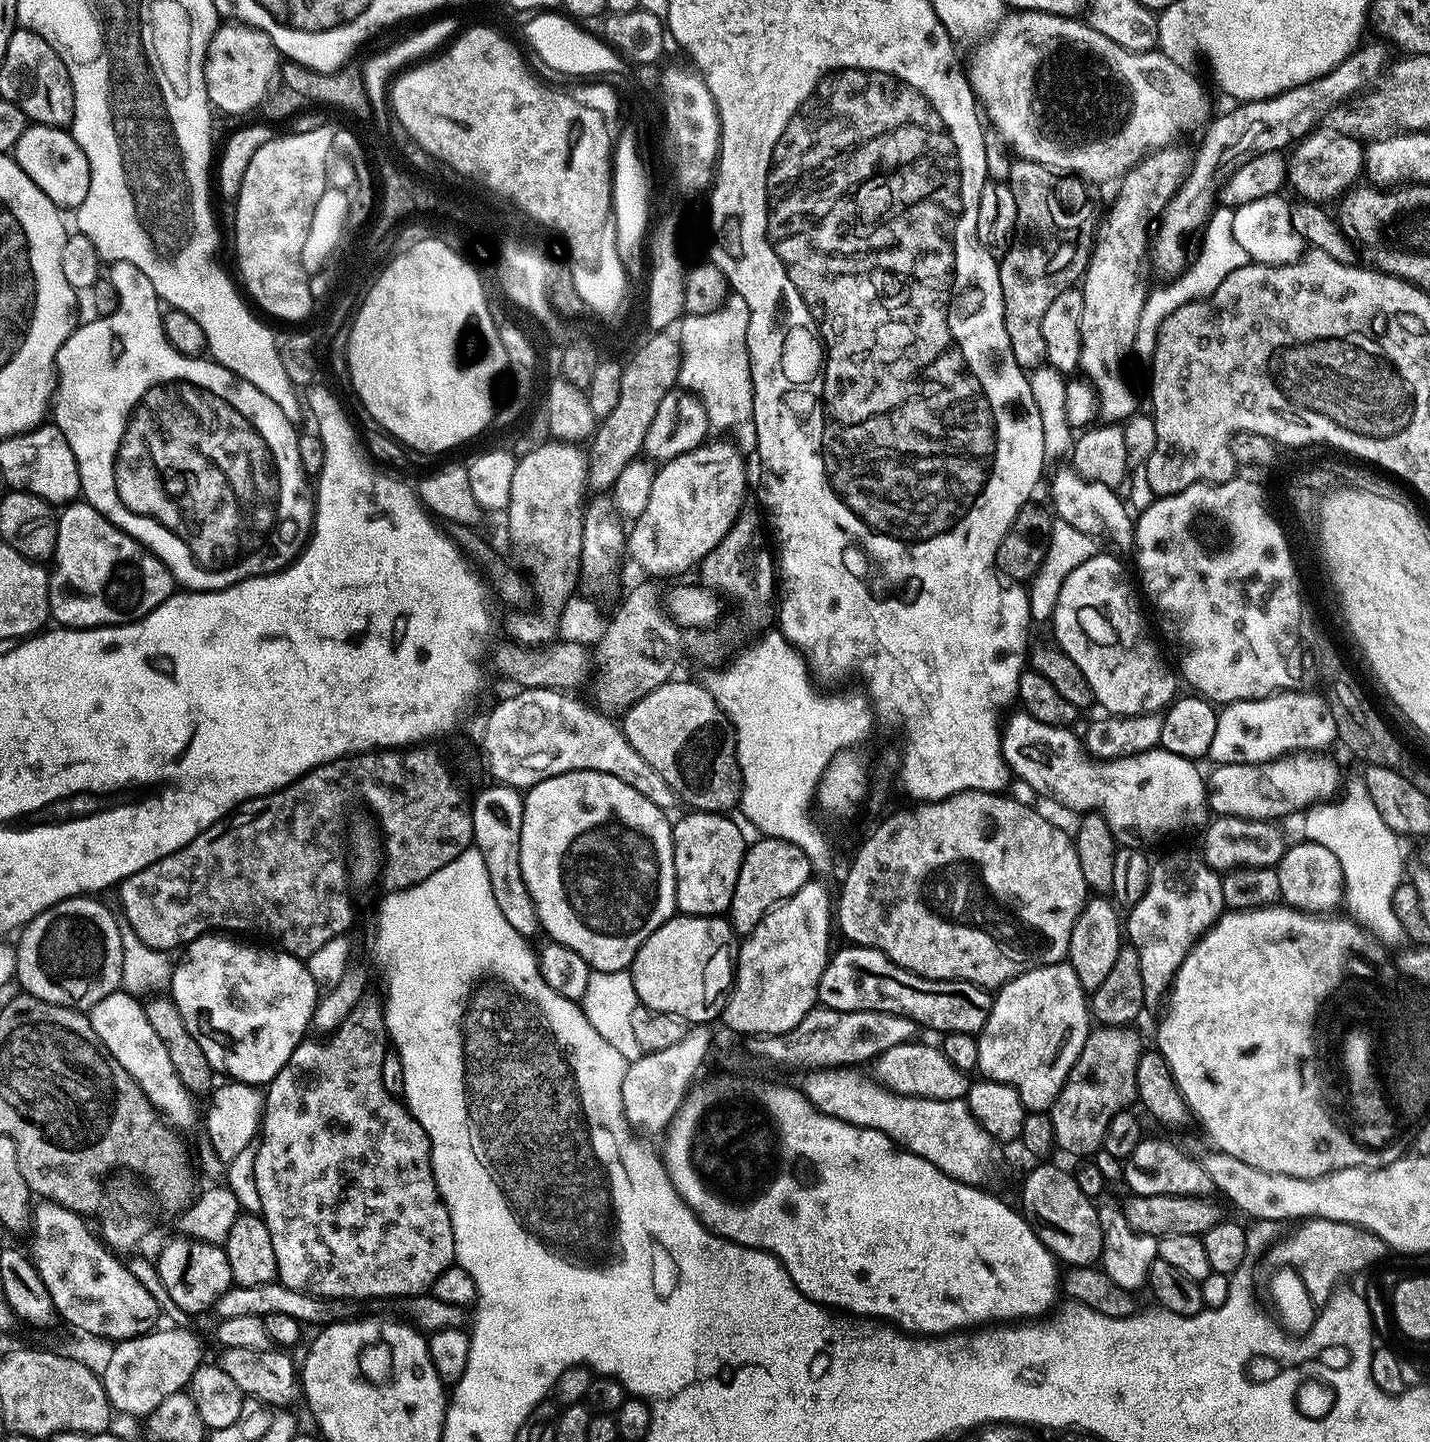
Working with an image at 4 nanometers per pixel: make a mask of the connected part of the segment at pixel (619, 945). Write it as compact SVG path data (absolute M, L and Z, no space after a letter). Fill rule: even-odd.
M582 770L581 772L567 772L558 774L554 778L546 778L538 782L533 788L527 789L522 796L524 813L522 814L522 842L520 843L520 865L522 878L530 890L530 898L536 907L543 931L549 932L549 937L558 938L563 948L569 948L576 955L581 956L588 963L589 969L598 971L618 972L625 966L631 965L636 951L662 926L671 920L677 911L676 906L676 871L674 870L674 850L672 849L673 821L667 820L665 809L654 806L650 798L642 798L634 786L626 786L618 778L601 772Z

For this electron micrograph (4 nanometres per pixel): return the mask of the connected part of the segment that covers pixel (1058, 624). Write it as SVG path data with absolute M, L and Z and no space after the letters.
M1092 556L1062 582L1050 627L1056 631L1054 640L1058 647L1070 654L1074 666L1086 674L1093 701L1101 704L1105 713L1113 716L1156 714L1167 709L1177 695L1178 676L1160 657L1140 613L1141 597L1134 584L1132 589L1123 566L1115 560L1117 557L1112 556Z

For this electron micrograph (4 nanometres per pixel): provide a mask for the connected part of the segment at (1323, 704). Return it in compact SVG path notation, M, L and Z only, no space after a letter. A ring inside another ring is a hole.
M1281 690L1273 692L1270 696L1263 696L1257 700L1239 700L1233 704L1225 704L1219 709L1216 725L1214 726L1214 742L1210 742L1210 750L1207 754L1209 761L1213 760L1213 765L1230 763L1266 763L1268 760L1276 760L1288 753L1295 753L1301 750L1324 750L1327 744L1335 745L1337 743L1336 730L1333 715L1330 712L1330 706L1323 695L1315 696L1312 692L1288 692L1292 690Z

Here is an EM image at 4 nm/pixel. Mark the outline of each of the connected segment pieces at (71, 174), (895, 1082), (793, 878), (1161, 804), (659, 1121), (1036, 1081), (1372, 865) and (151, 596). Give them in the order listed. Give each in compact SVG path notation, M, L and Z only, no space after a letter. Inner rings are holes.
M29 123L18 138L14 159L17 166L34 182L34 186L38 186L38 190L42 190L42 194L46 194L46 198L50 198L50 202L54 202L57 208L75 210L82 206L82 202L86 202L86 190L90 190L90 162L86 162L86 154L72 137L71 131L52 128L49 124Z
M918 1041L899 1043L877 1057L874 1067L879 1074L879 1081L893 1092L907 1096L922 1096L940 1101L965 1099L972 1083L969 1073L954 1066L941 1047Z
M760 838L757 844L747 845L744 857L738 870L738 882L734 886L732 906L730 909L730 928L740 938L746 937L758 926L758 922L784 900L795 892L802 890L808 880L813 879L814 869L810 858L785 840Z
M1018 710L1001 731L1004 760L1009 769L1034 791L1050 794L1060 805L1076 812L1075 814L1099 813L1110 826L1112 835L1123 847L1146 848L1146 845L1172 834L1179 829L1199 829L1210 818L1209 793L1205 777L1196 768L1197 763L1170 754L1161 748L1144 752L1122 754L1116 758L1098 758L1092 756L1085 747L1083 739L1072 732L1073 729L1052 727L1048 723L1038 722L1028 713Z
M707 1023L694 1024L673 1046L643 1053L639 1059L629 1063L622 1083L622 1100L631 1127L657 1134L664 1131L675 1113L680 1110L689 1086L697 1077L696 1072L708 1052L711 1053L712 1047L711 1027Z
M1061 962L1058 964L1043 964L1040 968L1029 968L1027 972L1023 972L1021 976L1014 977L995 993L992 1009L990 1010L990 1018L986 1018L983 1028L978 1033L979 1071L984 1071L981 1073L989 1080L997 1080L1003 1084L1010 1085L1014 1090L1018 1090L1018 1098L1022 1098L1024 1107L1028 1112L1048 1112L1052 1105L1056 1103L1057 1098L1059 1098L1062 1086L1066 1082L1074 1062L1078 1062L1078 1054L1082 1054L1082 1046L1086 1042L1090 1031L1088 1020L1090 1021L1090 1000L1084 988L1078 982L1078 974L1074 974L1071 964Z
M1361 775L1345 781L1343 794L1342 798L1318 803L1305 813L1305 839L1309 843L1326 846L1338 859L1349 917L1381 947L1405 949L1410 941L1393 910L1394 890L1403 883L1406 874L1399 835L1384 823Z
M73 502L59 513L56 555L48 577L48 610L57 625L66 628L102 628L132 624L174 595L172 571L135 536L126 534L87 502Z

